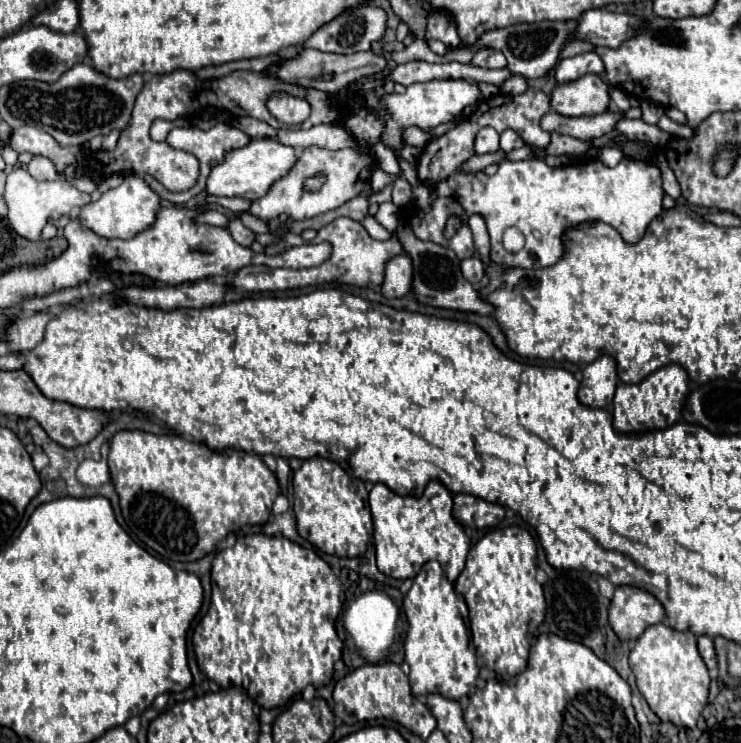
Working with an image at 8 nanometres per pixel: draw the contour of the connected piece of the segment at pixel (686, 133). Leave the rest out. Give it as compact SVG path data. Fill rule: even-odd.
M662 116L658 120L658 128L672 134L672 136L682 136L682 138L690 138L692 136L692 130L686 126L686 124L678 124L674 120L670 120L668 116Z

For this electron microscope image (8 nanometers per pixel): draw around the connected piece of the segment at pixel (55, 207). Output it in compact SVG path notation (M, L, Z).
M20 168L8 174L4 200L8 206L6 218L10 226L26 240L40 240L42 228L46 226L46 222L52 222L52 220L62 218L64 214L70 214L72 208L82 208L84 204L90 202L90 196L76 190L68 180L40 182L40 180L34 180L28 172L24 172L24 168Z

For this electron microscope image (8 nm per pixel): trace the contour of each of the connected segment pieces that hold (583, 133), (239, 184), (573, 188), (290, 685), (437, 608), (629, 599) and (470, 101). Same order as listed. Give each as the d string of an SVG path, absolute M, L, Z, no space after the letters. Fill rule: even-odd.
M606 110L604 114L596 114L596 116L582 116L582 118L568 118L558 112L548 112L542 118L542 128L548 132L556 130L560 134L568 134L578 140L596 140L612 132L618 120L622 120L622 114L612 110Z
M272 138L252 140L248 146L226 154L224 164L212 168L206 190L214 196L240 196L246 200L258 200L264 196L264 192L268 192L268 188L272 188L276 180L280 180L280 176L286 176L294 168L296 160L296 150L292 146L284 146Z
M538 158L522 162L506 160L500 162L500 168L494 176L476 172L452 174L442 180L432 194L432 212L418 212L410 220L410 226L416 238L444 244L444 248L452 248L462 260L470 256L470 228L466 222L468 216L476 212L484 216L488 226L492 262L504 264L506 268L544 268L556 264L556 260L564 256L564 240L560 240L560 236L564 236L564 228L576 228L576 224L604 222L616 228L620 236L628 240L628 244L636 244L636 240L640 240L640 236L644 236L648 230L648 224L662 212L662 198L664 190L660 170L656 164L644 160L622 158L616 168L600 164L600 160L564 168L548 168L546 162ZM448 214L458 214L464 220L464 226L450 240L446 240L442 234ZM510 226L516 226L526 238L526 246L514 254L506 252L502 246L502 236ZM532 252L538 254L538 262L530 258Z
M266 534L244 536L244 538L236 540L234 546L220 550L216 554L214 562L212 562L212 600L210 600L210 610L198 622L198 626L194 628L194 634L192 634L192 644L194 644L196 658L198 658L198 666L218 686L222 686L222 688L240 686L240 688L244 688L248 692L248 696L256 704L260 704L264 708L284 706L292 696L302 692L308 684L314 684L318 688L318 686L324 686L324 684L330 682L332 672L334 672L334 662L342 656L342 640L336 634L334 622L342 613L344 600L344 588L340 580L332 574L332 568L314 550L306 550L300 544L296 544L296 542L288 540L288 538L282 538L282 536L266 536Z
M430 560L416 574L412 588L404 596L404 614L408 618L408 632L404 640L406 662L410 666L410 686L416 698L426 694L442 694L458 700L468 694L478 678L476 652L470 648L470 634L466 620L462 618L462 600L454 592L454 586L446 580L438 560Z
M618 586L608 610L608 621L620 640L636 640L648 626L664 620L664 606L640 588Z
M430 80L430 82L422 82L422 84L412 84L406 88L404 94L390 94L384 96L382 104L384 104L384 112L380 110L380 114L386 120L386 132L382 136L382 142L400 148L402 144L402 128L406 126L418 126L422 130L432 130L440 124L448 124L452 120L456 120L462 110L466 106L476 106L478 98L482 100L482 92L480 88L470 82L470 80Z

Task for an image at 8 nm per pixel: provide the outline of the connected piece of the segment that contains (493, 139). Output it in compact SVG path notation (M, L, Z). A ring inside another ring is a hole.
M482 128L476 136L474 142L474 150L476 154L488 154L488 152L496 152L498 146L498 132L494 128Z

